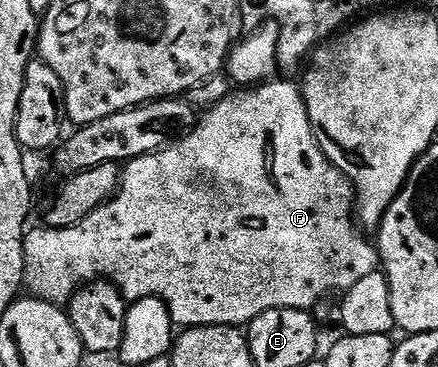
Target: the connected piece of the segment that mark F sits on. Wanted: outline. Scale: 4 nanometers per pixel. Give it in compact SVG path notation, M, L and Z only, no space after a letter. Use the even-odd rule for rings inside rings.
M271 79L257 87L246 87L235 97L226 97L206 118L199 120L194 128L189 133L185 134L181 139L175 140L173 143L161 149L159 153L145 153L143 157L137 157L134 161L129 162L122 169L122 184L113 198L106 201L96 211L92 211L80 223L76 223L72 227L64 227L63 229L51 229L49 227L41 227L42 229L31 228L25 234L22 250L24 251L24 259L26 260L26 271L24 274L24 285L33 296L39 297L42 301L50 301L53 305L62 307L69 302L79 289L83 288L91 281L99 279L109 279L117 286L119 292L122 293L127 302L133 303L139 301L142 297L161 297L162 302L168 307L170 318L178 327L193 327L195 325L232 325L235 327L249 326L250 322L255 321L257 317L264 311L269 309L304 309L307 311L313 310L313 305L317 301L325 299L329 293L341 294L343 291L351 289L356 283L360 283L360 279L364 279L364 275L372 275L376 272L380 265L378 250L373 244L366 242L367 234L360 231L356 224L356 198L354 196L354 187L350 184L347 177L340 172L333 163L326 158L326 149L323 146L318 146L319 138L316 136L316 130L310 123L310 116L306 110L306 100L302 98L301 88L297 84L293 85L290 81L278 81L279 79Z

